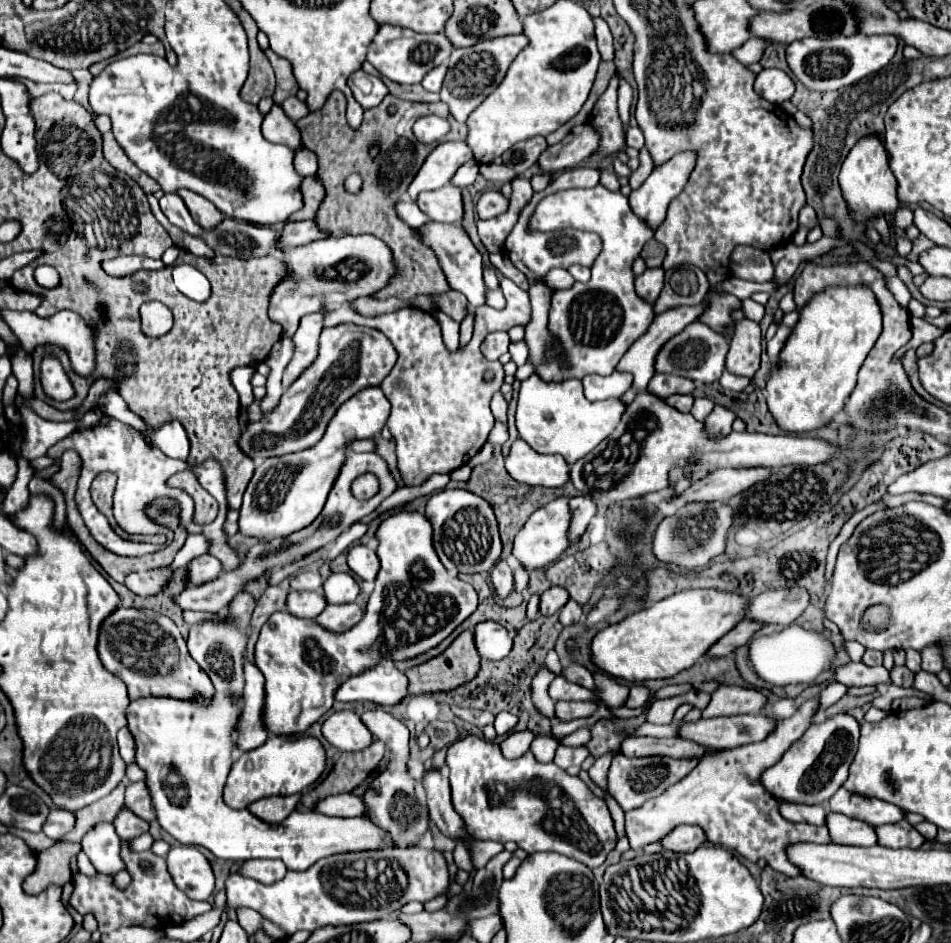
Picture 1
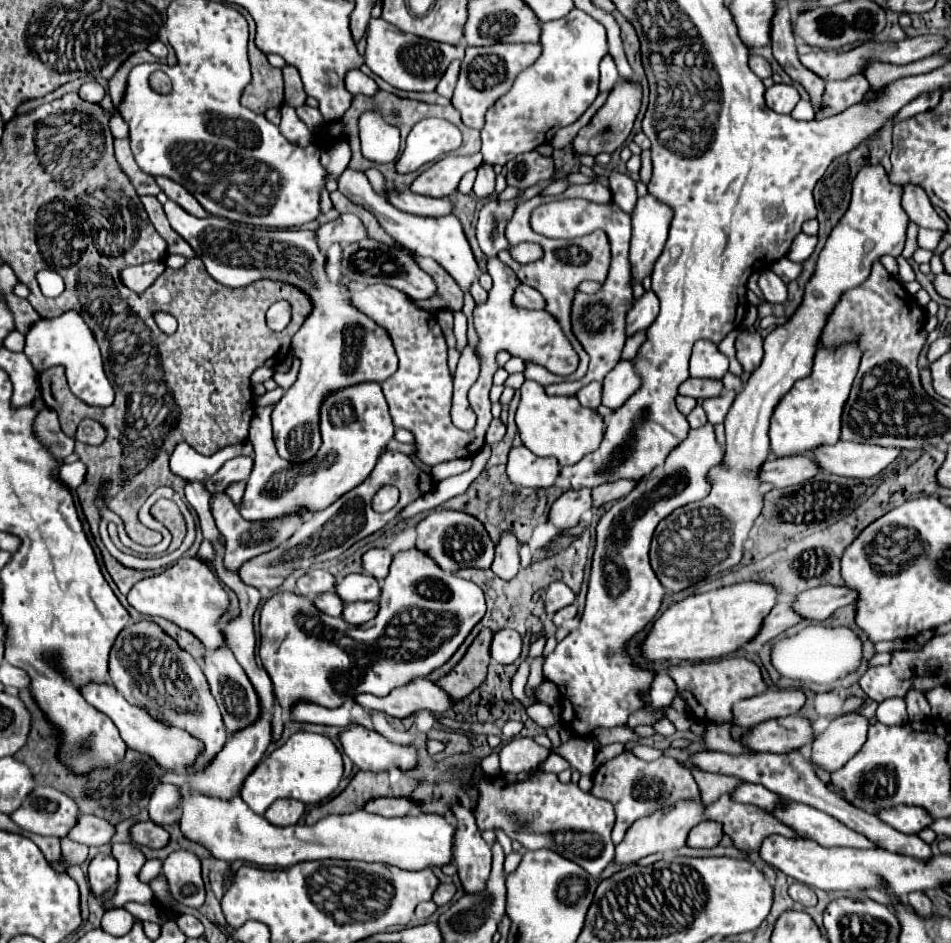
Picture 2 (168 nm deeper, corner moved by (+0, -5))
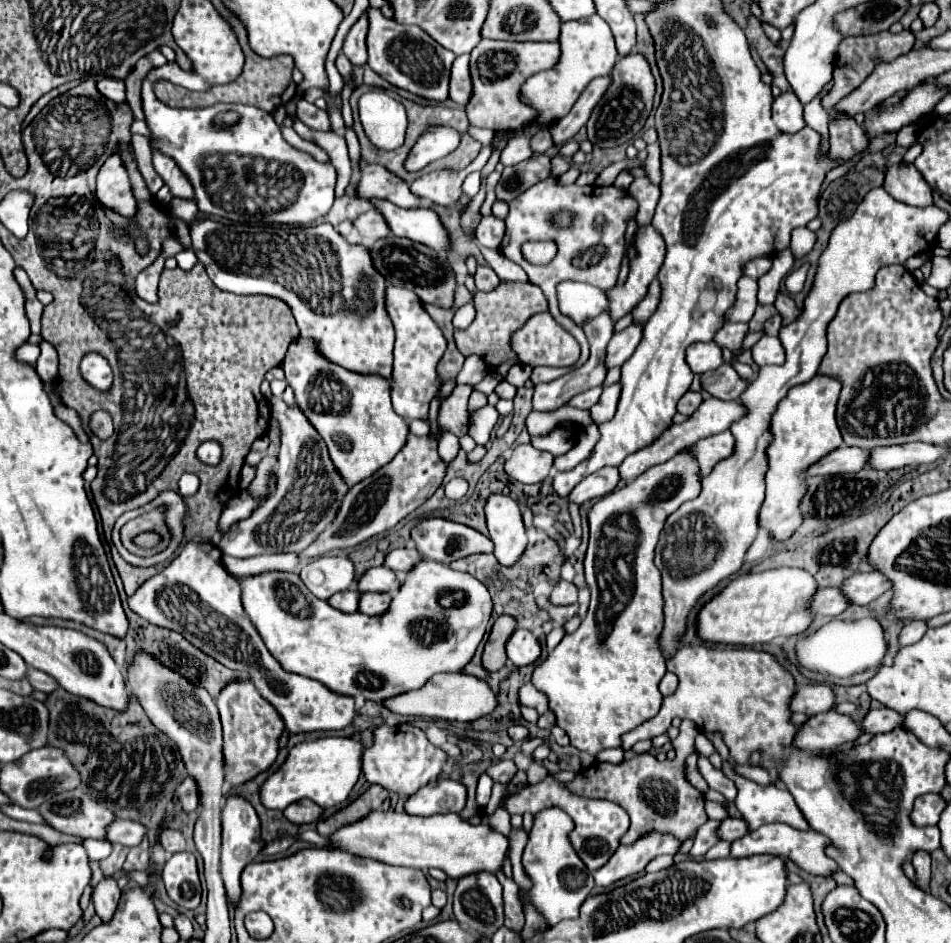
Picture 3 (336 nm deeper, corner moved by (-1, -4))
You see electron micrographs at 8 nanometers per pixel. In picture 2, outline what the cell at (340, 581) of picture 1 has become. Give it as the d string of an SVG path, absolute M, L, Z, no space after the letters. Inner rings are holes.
M348 574L346 578L338 580L338 586L334 588L334 592L342 598L344 604L360 602L360 600L368 602L368 600L378 600L380 586L378 586L378 580L374 580L372 576Z

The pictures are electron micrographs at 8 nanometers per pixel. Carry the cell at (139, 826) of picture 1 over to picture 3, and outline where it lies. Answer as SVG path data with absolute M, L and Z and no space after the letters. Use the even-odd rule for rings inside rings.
M165 829L161 835L163 835L163 837L161 837L161 843L163 843L163 847L165 847L165 851L167 851L169 855L179 853L179 851L185 851L185 839L183 839L181 831Z

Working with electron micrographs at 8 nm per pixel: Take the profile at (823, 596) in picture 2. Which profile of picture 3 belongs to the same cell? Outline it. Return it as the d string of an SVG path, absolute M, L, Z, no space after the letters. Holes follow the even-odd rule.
M879 571L855 573L843 583L843 593L853 605L867 605L885 591L891 589L891 581Z

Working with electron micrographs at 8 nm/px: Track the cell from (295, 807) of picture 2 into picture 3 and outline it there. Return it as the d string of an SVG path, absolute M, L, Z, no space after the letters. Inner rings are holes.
M301 799L293 805L289 805L285 811L285 817L297 825L303 825L303 823L313 823L313 821L319 821L321 815L323 815L323 807L315 805L311 799Z

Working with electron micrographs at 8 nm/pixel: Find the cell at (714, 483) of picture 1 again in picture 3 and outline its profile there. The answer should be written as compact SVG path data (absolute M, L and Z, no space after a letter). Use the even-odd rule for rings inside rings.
M839 447L815 465L809 467L807 477L811 475L837 475L837 473L855 473L863 467L867 467L869 451L861 447Z

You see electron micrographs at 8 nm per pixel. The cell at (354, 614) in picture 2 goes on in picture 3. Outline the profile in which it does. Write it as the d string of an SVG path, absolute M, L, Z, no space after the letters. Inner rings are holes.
M363 593L359 601L359 611L367 615L379 615L385 613L391 603L389 593Z

